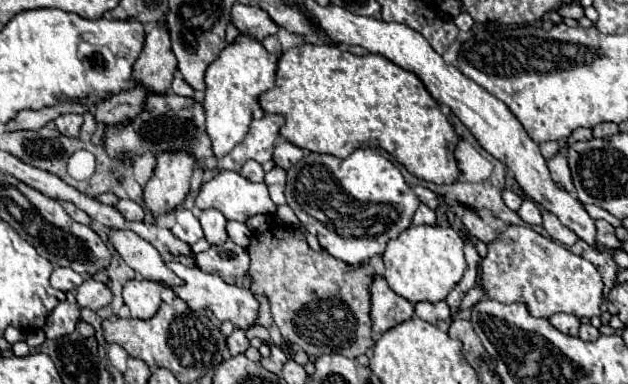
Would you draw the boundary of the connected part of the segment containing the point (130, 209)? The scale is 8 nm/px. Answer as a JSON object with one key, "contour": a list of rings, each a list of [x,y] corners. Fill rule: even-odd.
{"contour":[[[119,199],[119,203],[115,205],[115,209],[129,221],[143,221],[145,219],[145,211],[141,205],[137,205],[131,199]]]}

